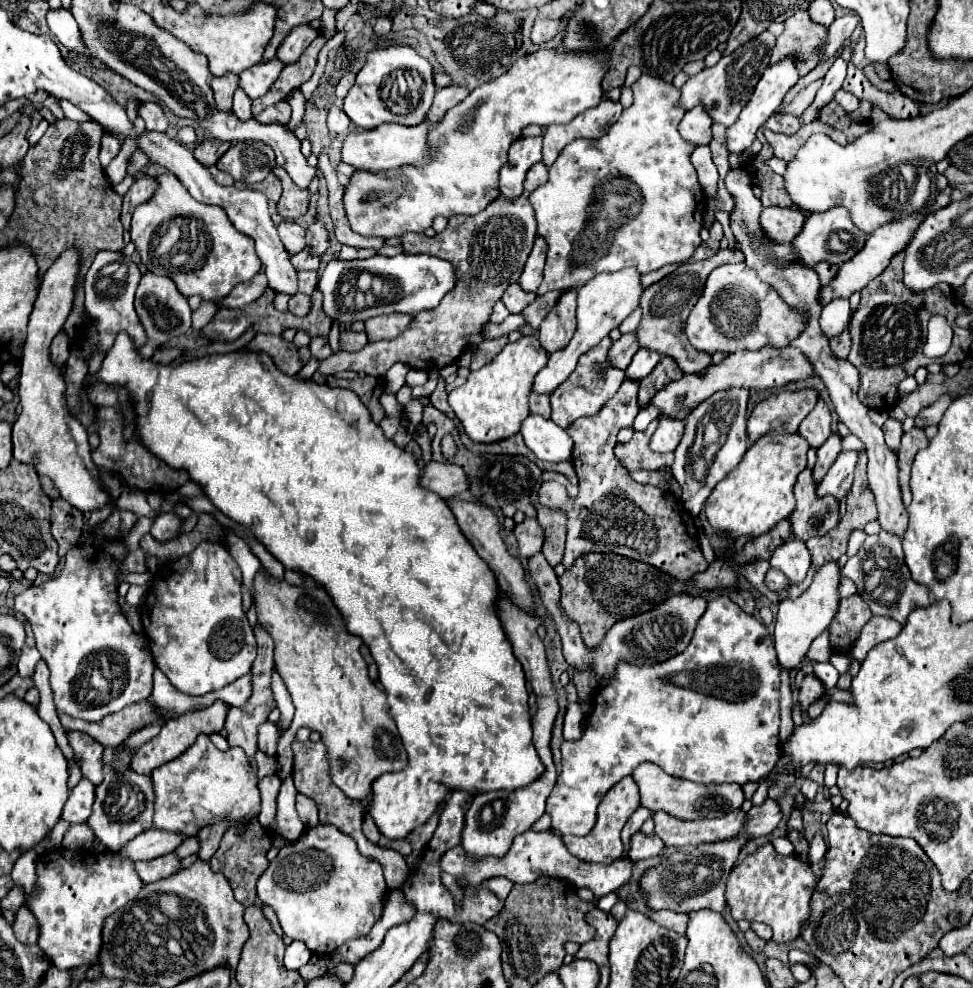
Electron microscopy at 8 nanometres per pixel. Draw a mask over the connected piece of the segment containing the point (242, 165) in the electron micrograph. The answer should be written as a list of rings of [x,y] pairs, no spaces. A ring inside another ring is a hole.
[[[234,142],[228,152],[216,162],[222,172],[246,184],[262,182],[274,166],[274,150],[264,142]]]

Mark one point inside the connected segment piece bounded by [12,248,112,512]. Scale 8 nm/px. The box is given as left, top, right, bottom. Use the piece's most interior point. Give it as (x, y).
(45, 434)

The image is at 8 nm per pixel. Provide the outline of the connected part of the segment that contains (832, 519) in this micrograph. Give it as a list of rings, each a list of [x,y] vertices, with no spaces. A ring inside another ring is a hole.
[[[802,470],[800,478],[794,486],[796,510],[790,514],[792,538],[806,542],[812,536],[822,536],[836,528],[838,524],[838,508],[832,496],[818,498],[816,484],[812,482],[812,470]]]

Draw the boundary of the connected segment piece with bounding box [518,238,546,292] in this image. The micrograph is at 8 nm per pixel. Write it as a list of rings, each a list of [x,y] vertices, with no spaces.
[[[536,238],[534,248],[528,256],[528,262],[524,266],[524,272],[518,280],[518,284],[522,286],[522,290],[526,292],[536,292],[540,282],[542,282],[542,270],[544,270],[544,262],[546,262],[546,242],[542,238]]]

